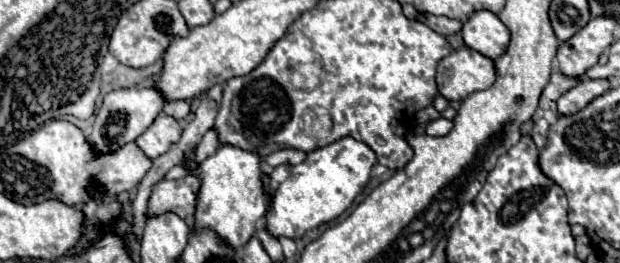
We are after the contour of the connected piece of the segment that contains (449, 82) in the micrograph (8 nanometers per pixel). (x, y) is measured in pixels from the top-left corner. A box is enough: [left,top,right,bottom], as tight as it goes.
[436,48,494,102]

